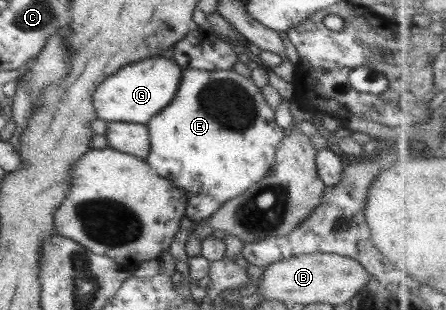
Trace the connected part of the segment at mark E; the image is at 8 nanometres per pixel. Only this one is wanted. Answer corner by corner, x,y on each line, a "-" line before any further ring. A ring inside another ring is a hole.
182,69
174,98
145,125
150,147
144,158
148,170
185,191
187,202
184,216
190,220
190,224
198,224
209,218
223,202
241,195
254,182
266,176
270,166
274,164
276,149
284,137
284,130
274,123
274,112
264,101
260,89
248,77
239,75
232,69

